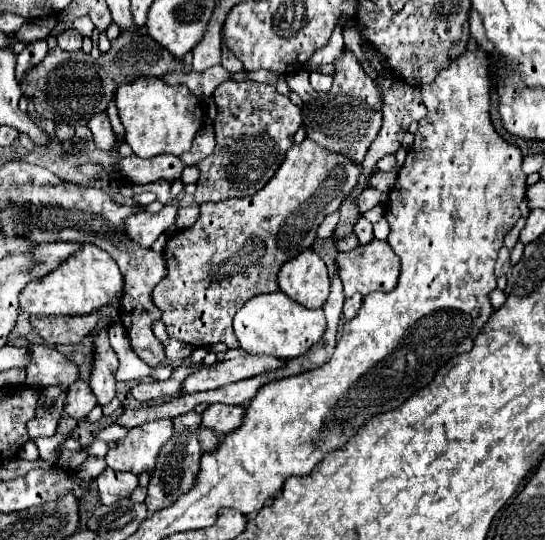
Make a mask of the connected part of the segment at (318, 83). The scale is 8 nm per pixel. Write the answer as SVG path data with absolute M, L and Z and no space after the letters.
M312 71L310 73L310 83L316 91L328 91L332 87L332 77L324 75L324 73L318 73L318 71Z

